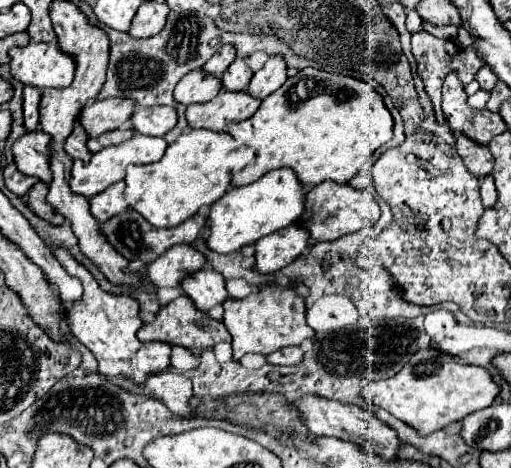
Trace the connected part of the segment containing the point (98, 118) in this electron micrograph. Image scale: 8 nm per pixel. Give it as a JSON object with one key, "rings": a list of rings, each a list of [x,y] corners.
{"rings":[[[105,98],[105,100],[95,100],[87,108],[83,108],[79,120],[85,126],[89,138],[99,136],[103,132],[121,128],[129,124],[133,112],[135,112],[135,102],[129,98]]]}

